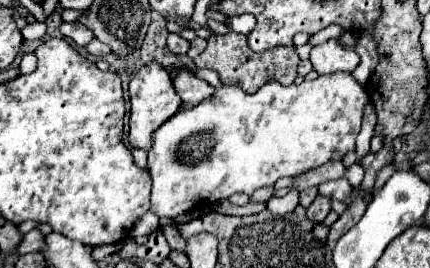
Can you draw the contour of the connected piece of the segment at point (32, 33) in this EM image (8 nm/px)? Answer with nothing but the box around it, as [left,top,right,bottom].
[22,22,46,40]

